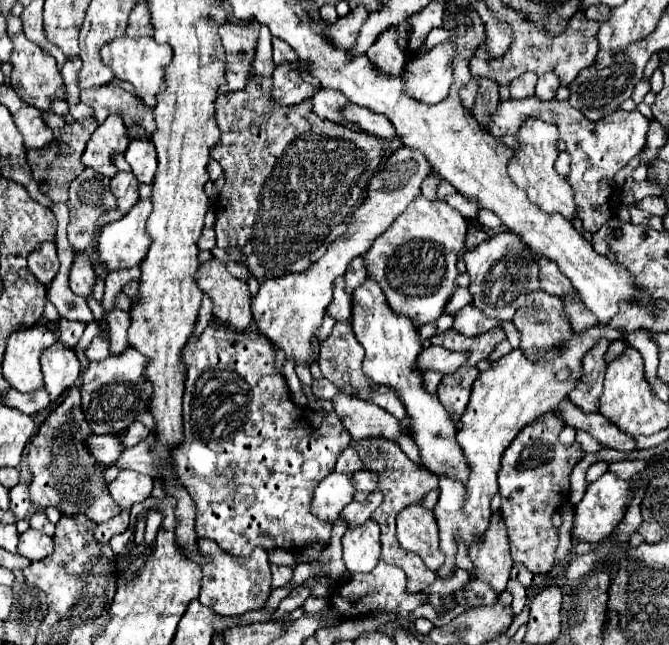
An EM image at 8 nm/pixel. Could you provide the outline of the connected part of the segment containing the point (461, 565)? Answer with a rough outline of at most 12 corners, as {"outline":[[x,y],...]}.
{"outline":[[468,547],[456,553],[456,567],[468,573],[474,571],[474,563],[468,557]]}

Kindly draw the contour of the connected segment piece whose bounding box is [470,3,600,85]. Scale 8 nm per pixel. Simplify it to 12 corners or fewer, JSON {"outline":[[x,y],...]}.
{"outline":[[486,3],[512,27],[500,59],[470,59],[470,73],[510,85],[556,73],[562,85],[596,59],[598,23],[576,13],[560,37]]}

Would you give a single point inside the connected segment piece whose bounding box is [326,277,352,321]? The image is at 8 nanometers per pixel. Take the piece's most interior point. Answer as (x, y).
(339, 309)

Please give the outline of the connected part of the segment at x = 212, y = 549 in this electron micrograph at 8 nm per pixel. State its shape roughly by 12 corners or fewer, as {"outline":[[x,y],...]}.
{"outline":[[198,541],[212,557],[202,567],[198,601],[216,615],[264,609],[272,593],[268,555],[228,555]]}

